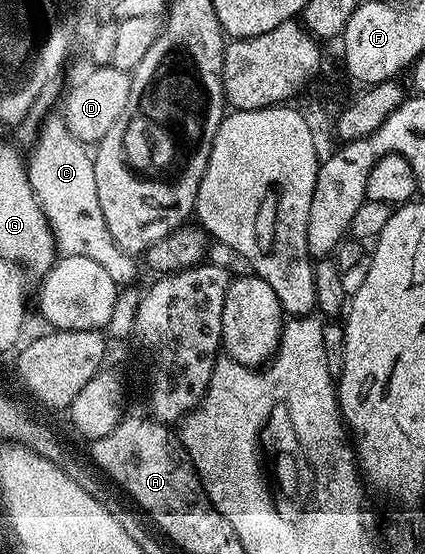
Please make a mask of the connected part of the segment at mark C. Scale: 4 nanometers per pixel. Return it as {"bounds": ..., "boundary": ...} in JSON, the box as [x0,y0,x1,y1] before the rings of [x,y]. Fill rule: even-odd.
{"bounds":[26,110,138,287],"boundary":[[[52,110],[41,120],[34,145],[31,155],[26,159],[29,182],[50,223],[57,250],[68,256],[91,258],[92,261],[103,266],[108,277],[112,278],[119,287],[132,284],[138,275],[137,260],[120,250],[108,232],[108,225],[105,224],[104,213],[101,212],[100,199],[96,192],[93,156],[85,144],[72,136],[67,127],[65,114],[61,110]]]}

